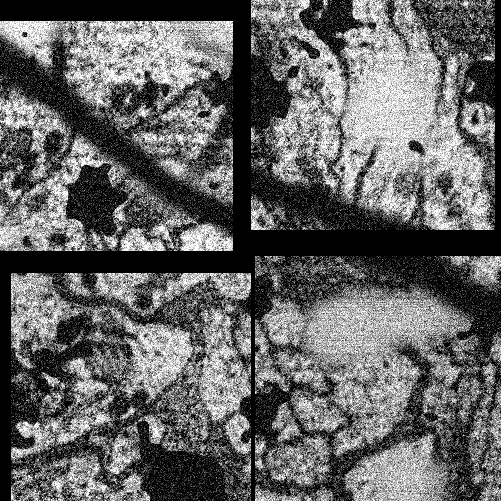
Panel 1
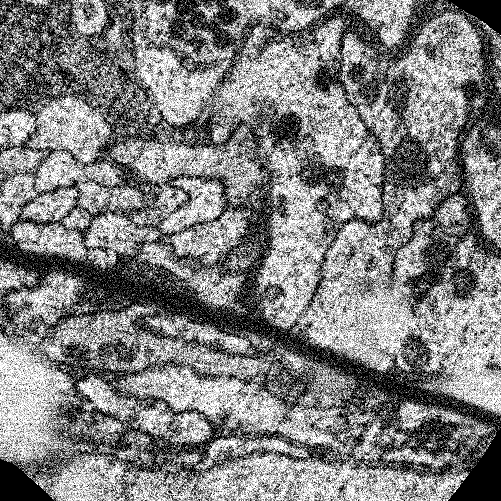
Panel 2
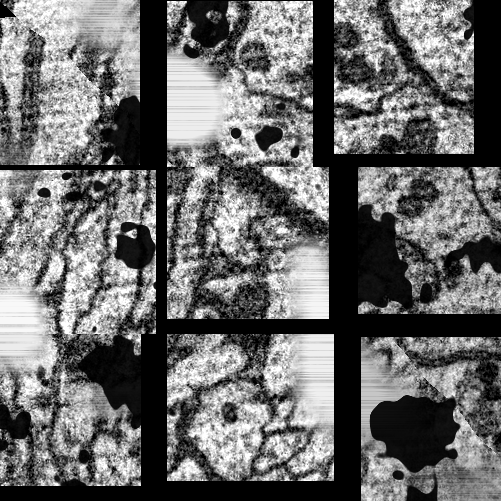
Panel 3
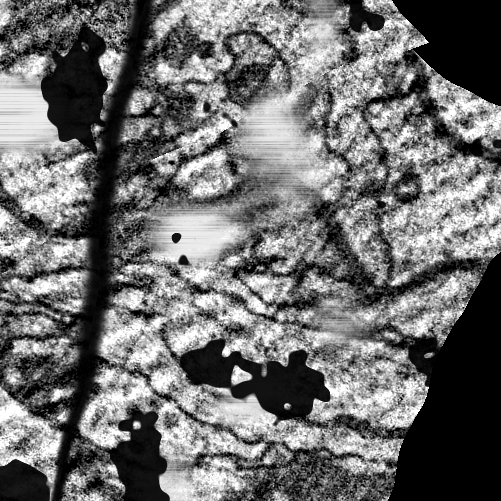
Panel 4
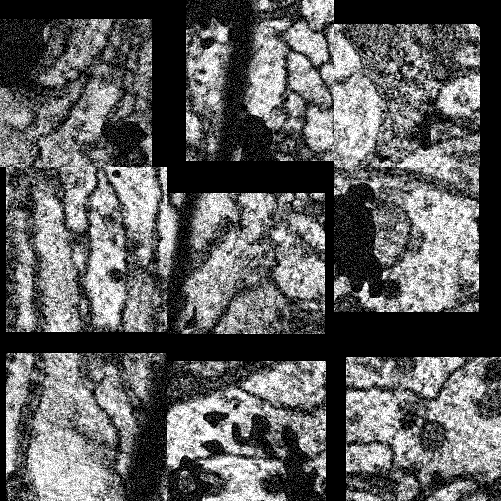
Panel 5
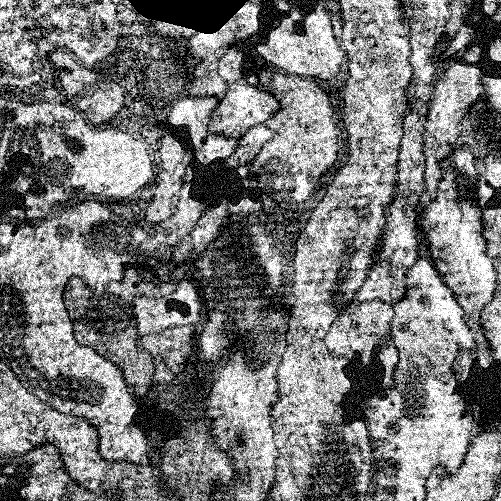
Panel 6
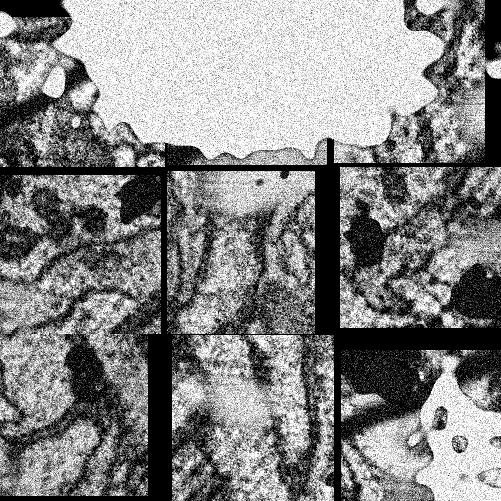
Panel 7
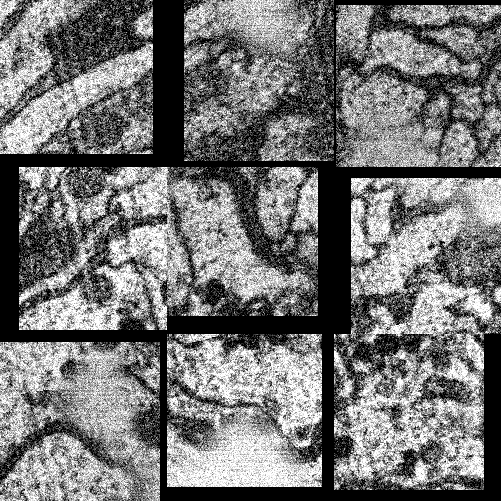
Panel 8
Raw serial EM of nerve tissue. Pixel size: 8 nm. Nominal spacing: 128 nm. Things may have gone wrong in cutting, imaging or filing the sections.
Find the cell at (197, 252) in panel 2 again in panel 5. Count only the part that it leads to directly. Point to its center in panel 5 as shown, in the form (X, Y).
(299, 273)

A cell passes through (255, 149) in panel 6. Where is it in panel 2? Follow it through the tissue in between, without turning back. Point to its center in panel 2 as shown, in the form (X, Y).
(10, 199)

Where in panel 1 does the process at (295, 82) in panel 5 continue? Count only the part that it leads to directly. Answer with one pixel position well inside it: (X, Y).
(300, 370)

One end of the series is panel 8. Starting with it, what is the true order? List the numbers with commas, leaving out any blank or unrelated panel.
8, 2, 3, 5, 7, 1, 4, 6

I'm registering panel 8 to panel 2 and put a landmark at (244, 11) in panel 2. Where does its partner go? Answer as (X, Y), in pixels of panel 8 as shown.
(376, 396)

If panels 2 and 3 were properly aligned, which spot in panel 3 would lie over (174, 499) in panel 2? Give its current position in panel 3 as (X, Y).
(21, 227)

